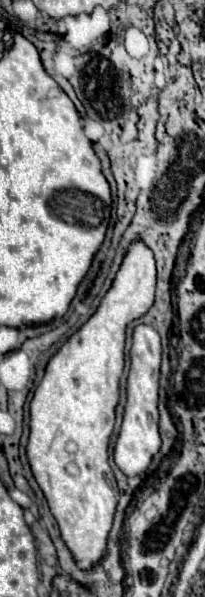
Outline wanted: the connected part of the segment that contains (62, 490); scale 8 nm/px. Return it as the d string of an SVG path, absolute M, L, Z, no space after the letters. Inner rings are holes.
M136 238L126 248L124 260L116 272L116 278L102 298L98 310L60 346L60 350L48 360L44 378L40 380L34 398L30 402L30 440L26 446L32 474L42 488L50 512L58 520L62 540L70 548L80 568L90 568L104 556L106 536L112 526L114 508L118 502L116 480L108 464L108 440L114 430L114 410L118 404L118 382L124 368L124 340L128 322L140 318L154 302L156 286L156 260L152 250L142 238Z

